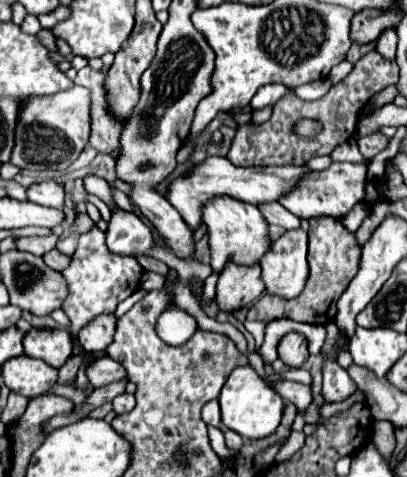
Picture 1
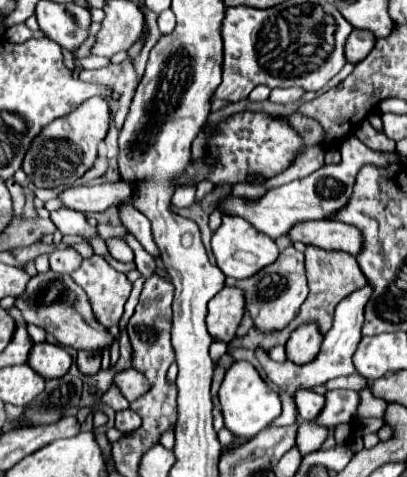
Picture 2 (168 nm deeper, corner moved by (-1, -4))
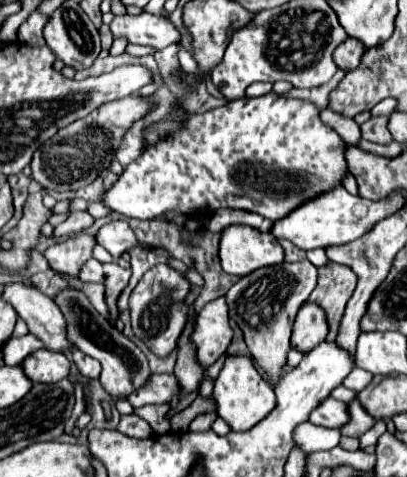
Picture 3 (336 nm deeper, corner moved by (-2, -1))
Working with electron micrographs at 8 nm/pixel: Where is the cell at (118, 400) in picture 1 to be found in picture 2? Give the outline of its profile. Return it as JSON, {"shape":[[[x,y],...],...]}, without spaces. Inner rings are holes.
{"shape":[[[128,408],[128,410],[122,410],[122,412],[116,412],[116,428],[118,428],[120,432],[132,432],[132,430],[136,430],[140,424],[142,424],[140,416],[134,414],[130,408]]]}

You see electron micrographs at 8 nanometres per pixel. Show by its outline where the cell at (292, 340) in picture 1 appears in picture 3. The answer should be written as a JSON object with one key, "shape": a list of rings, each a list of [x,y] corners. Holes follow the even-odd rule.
{"shape":[[[303,303],[293,325],[291,349],[299,353],[309,353],[313,347],[323,343],[325,337],[327,337],[327,321],[323,309],[313,303]]]}

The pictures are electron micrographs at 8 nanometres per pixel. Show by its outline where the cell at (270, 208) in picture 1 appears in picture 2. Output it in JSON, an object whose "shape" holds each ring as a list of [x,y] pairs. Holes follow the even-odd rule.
{"shape":[[[336,220],[304,222],[304,226],[296,226],[296,230],[292,230],[290,240],[302,242],[306,246],[316,246],[328,252],[348,252],[354,258],[364,246],[362,232],[356,226]]]}

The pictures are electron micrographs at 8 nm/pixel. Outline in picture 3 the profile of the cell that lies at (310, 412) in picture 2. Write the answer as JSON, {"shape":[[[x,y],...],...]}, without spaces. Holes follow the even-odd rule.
{"shape":[[[333,397],[325,399],[325,403],[319,403],[311,415],[309,421],[313,425],[321,425],[321,427],[335,427],[339,429],[345,421],[347,421],[347,405],[343,401],[337,401]]]}

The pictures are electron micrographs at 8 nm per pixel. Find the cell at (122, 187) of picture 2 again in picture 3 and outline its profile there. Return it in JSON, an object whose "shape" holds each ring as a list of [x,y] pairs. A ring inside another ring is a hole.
{"shape":[[[271,91],[253,99],[243,97],[229,101],[227,105],[203,115],[191,115],[183,131],[145,149],[121,173],[117,183],[103,193],[101,201],[111,211],[135,219],[153,219],[169,209],[177,209],[187,215],[207,215],[219,207],[235,207],[277,221],[307,199],[331,189],[335,183],[341,183],[347,171],[343,157],[345,149],[347,145],[341,137],[319,119],[319,109],[313,103],[281,97]]]}

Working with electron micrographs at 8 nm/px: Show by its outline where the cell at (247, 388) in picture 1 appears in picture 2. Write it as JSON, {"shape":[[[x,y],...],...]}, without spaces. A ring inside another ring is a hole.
{"shape":[[[238,360],[228,368],[224,382],[220,386],[220,408],[226,428],[234,436],[250,440],[280,416],[280,396],[260,378],[260,374],[250,362]]]}

